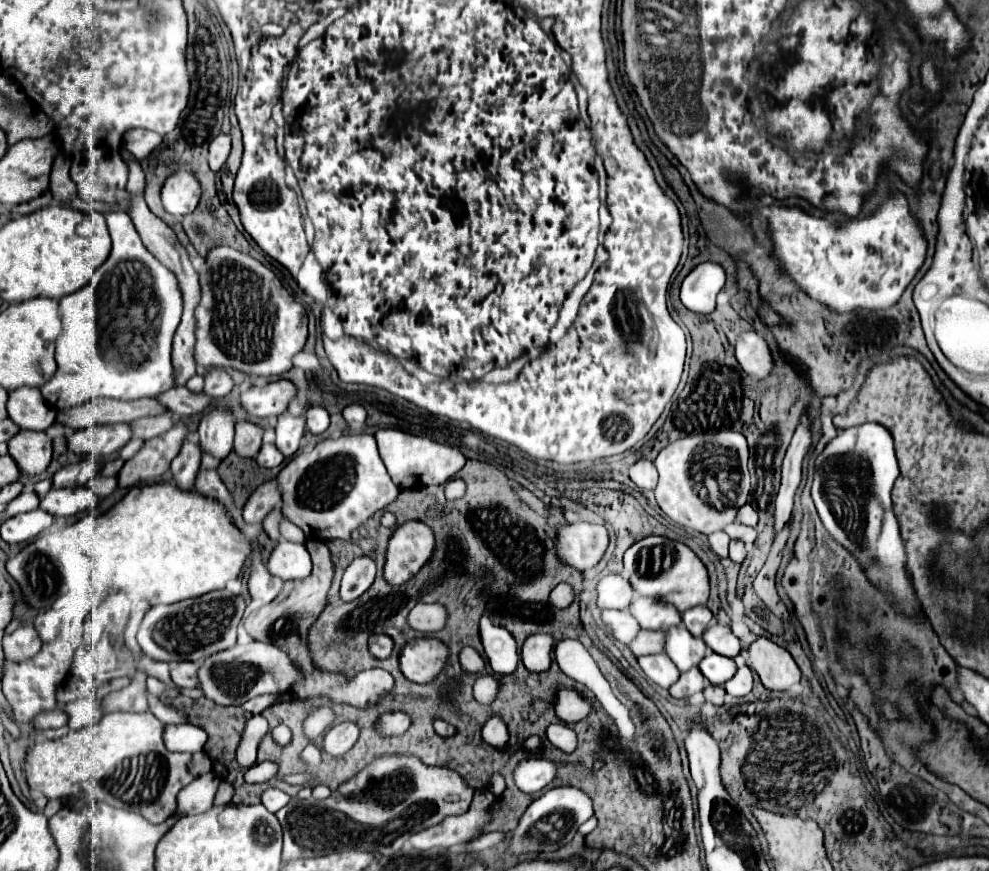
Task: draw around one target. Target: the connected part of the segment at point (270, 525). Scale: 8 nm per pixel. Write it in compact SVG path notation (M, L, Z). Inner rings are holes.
M275 511L265 517L263 529L265 529L265 533L267 533L267 537L269 537L271 541L277 541L277 539L279 539L279 515L277 515Z

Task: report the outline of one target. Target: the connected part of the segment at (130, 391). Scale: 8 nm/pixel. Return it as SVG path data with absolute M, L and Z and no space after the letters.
M125 211L103 213L113 249L107 261L93 273L91 281L79 291L59 301L63 331L55 343L57 373L41 387L43 397L53 409L71 409L91 399L123 399L157 397L173 387L171 343L183 313L183 299L177 277L143 245L131 217Z

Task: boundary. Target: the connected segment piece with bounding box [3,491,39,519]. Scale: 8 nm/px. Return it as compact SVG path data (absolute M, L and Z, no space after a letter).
M31 491L31 493L21 493L19 497L15 497L15 499L7 505L3 519L11 517L11 515L17 515L17 513L33 511L33 509L37 509L37 507L39 507L39 499L37 499L37 495L35 495L33 491Z

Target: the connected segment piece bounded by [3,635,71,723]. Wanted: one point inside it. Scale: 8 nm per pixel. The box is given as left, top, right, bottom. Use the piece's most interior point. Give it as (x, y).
(29, 687)

